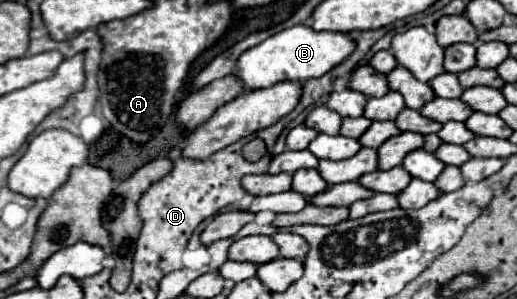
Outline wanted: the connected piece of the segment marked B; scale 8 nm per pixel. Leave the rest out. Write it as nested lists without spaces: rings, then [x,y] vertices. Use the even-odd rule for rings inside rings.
[[[310,26],[286,28],[264,42],[244,50],[236,62],[236,78],[244,84],[244,90],[268,88],[284,80],[304,82],[310,78],[320,78],[338,66],[354,50],[354,40],[350,34],[342,32],[314,32]]]

